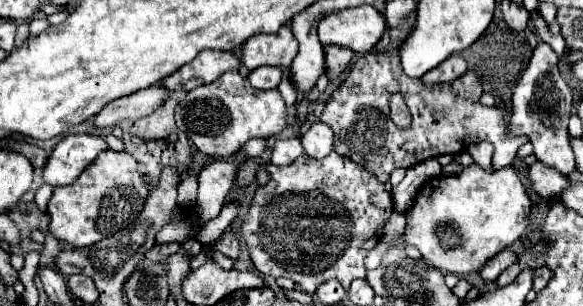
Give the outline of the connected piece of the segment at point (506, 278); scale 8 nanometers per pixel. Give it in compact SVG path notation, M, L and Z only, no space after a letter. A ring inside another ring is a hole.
M516 263L516 265L512 265L512 267L508 267L506 271L502 271L502 275L496 279L496 285L498 287L506 287L506 285L510 285L514 279L516 279L516 275L522 271L522 267Z

